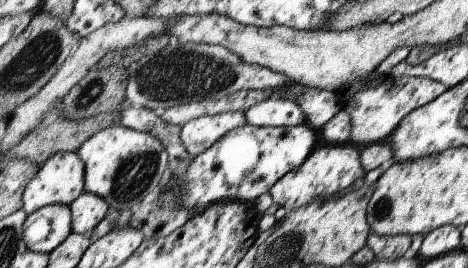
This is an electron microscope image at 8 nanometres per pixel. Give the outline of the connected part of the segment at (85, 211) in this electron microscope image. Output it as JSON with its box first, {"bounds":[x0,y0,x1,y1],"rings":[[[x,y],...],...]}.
{"bounds":[70,191,109,234],"rings":[[[83,191],[79,198],[70,204],[72,232],[89,234],[107,216],[109,206],[103,198]]]}

